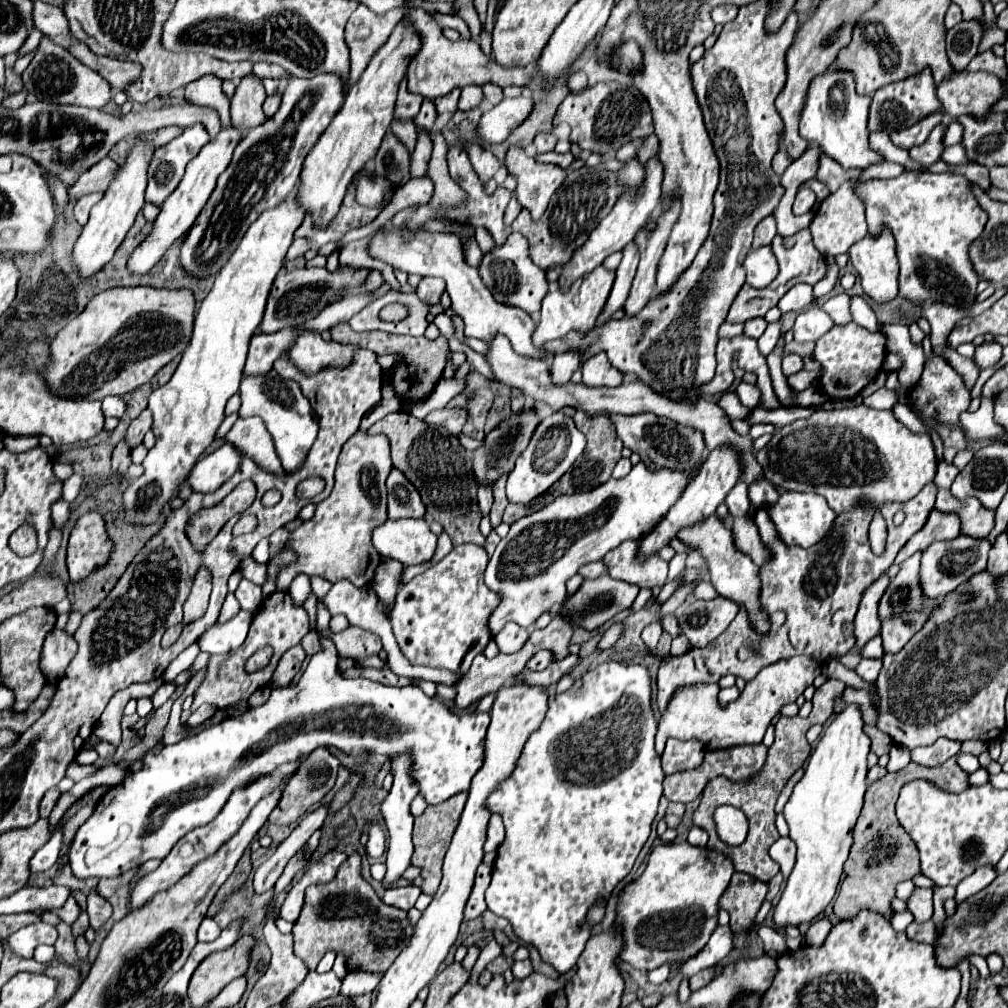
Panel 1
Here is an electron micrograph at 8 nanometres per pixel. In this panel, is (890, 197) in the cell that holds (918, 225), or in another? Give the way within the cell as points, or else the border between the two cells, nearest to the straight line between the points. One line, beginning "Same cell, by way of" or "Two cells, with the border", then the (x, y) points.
Same cell, by way of (918, 200), (905, 192)

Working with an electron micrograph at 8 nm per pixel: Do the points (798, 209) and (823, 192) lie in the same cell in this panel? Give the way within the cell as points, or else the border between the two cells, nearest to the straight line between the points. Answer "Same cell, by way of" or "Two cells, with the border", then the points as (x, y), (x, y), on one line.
Two cells, with the border (802, 188), (808, 187), (812, 189), (812, 191), (816, 193), (816, 201)

